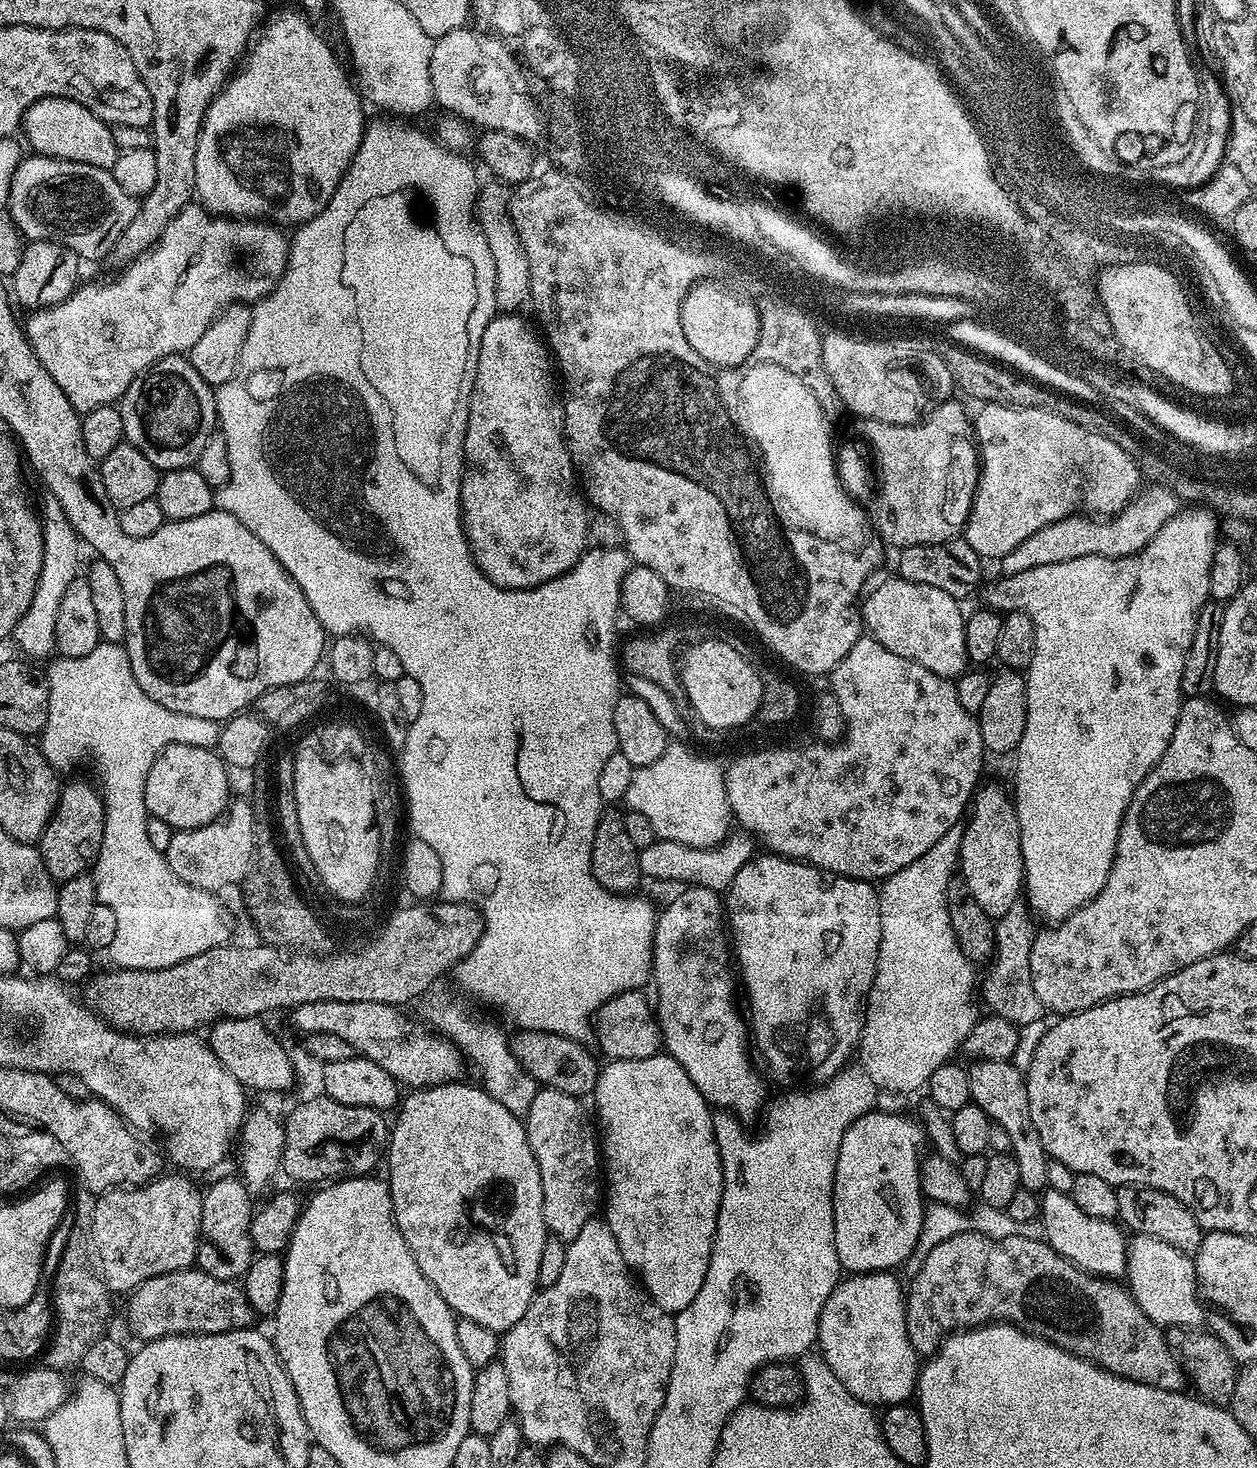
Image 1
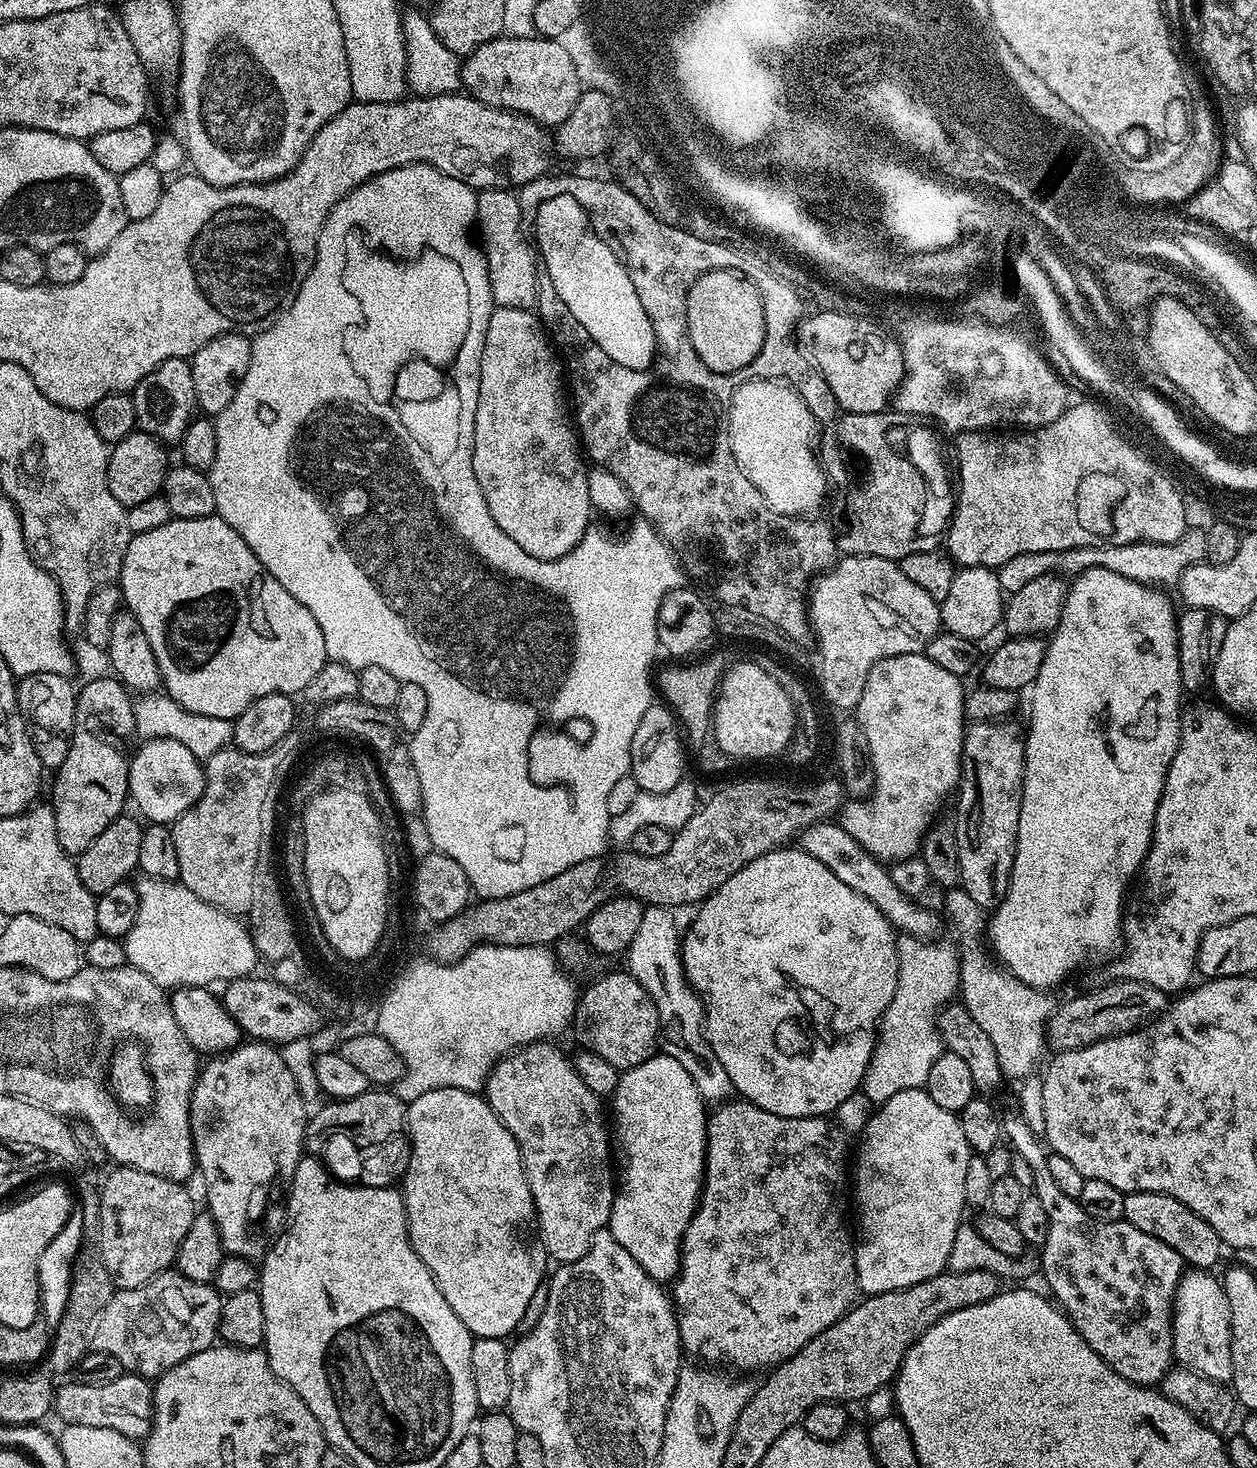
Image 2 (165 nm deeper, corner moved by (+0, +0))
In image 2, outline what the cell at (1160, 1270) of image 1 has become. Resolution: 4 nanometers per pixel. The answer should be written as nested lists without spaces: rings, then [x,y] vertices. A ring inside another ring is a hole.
[[[1188,1270],[1181,1276],[1176,1297],[1172,1299],[1172,1355],[1183,1367],[1192,1368],[1211,1380],[1228,1382],[1232,1378],[1230,1302],[1226,1302],[1223,1283],[1212,1275],[1208,1270]]]

